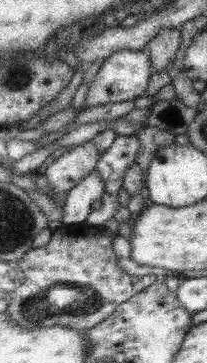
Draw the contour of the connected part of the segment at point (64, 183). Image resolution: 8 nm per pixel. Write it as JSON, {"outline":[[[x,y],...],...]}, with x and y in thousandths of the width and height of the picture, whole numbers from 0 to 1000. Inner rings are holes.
{"outline":[[[449,388],[348,402],[222,463],[232,504],[261,532],[343,523],[386,496],[435,479],[493,433],[493,413]]]}

